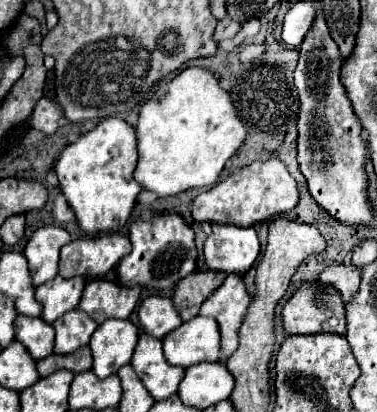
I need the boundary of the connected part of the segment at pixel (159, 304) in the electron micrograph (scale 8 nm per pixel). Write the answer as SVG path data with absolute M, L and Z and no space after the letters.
M148 296L138 308L138 320L142 330L154 338L164 338L168 332L182 324L170 298Z

